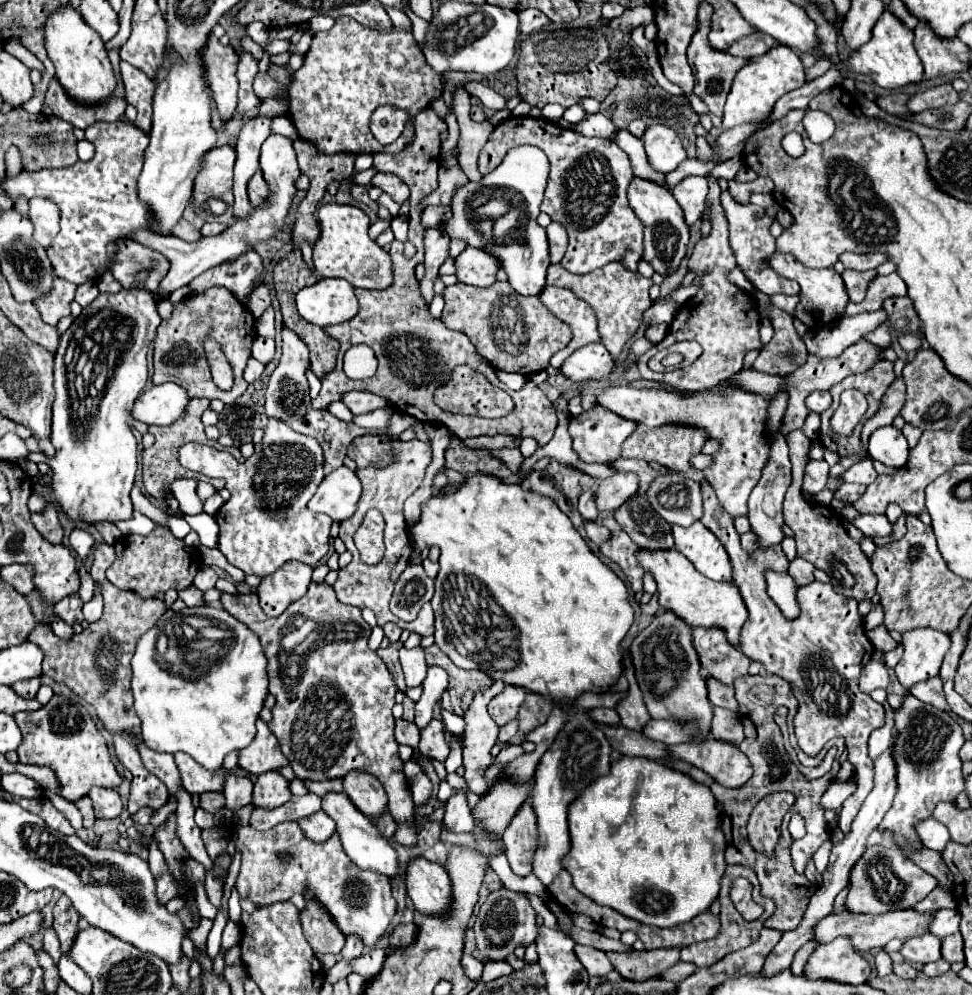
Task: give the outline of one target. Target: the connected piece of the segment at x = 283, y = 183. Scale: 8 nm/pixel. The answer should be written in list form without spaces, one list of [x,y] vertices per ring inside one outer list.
[[[269,135],[261,147],[261,157],[259,157],[259,165],[261,165],[261,171],[263,171],[263,177],[267,179],[267,187],[269,187],[269,195],[267,199],[259,205],[259,207],[253,207],[245,217],[239,217],[233,225],[229,225],[223,233],[215,235],[215,237],[203,237],[195,243],[187,243],[179,237],[163,237],[163,235],[155,235],[151,231],[143,231],[143,229],[137,229],[131,239],[145,245],[145,247],[151,247],[159,253],[163,253],[169,261],[171,261],[171,269],[167,273],[167,277],[163,279],[161,283],[161,289],[155,293],[157,299],[161,297],[167,297],[171,291],[183,287],[183,285],[189,285],[191,279],[195,279],[197,275],[201,275],[203,271],[211,269],[211,267],[217,267],[225,261],[235,261],[239,259],[241,255],[245,255],[247,251],[255,249],[259,243],[263,241],[269,241],[271,237],[275,237],[281,227],[285,225],[287,221],[287,215],[289,215],[289,209],[291,209],[291,203],[295,199],[295,193],[297,193],[297,187],[295,187],[295,181],[299,179],[299,167],[297,167],[297,159],[295,159],[295,151],[293,151],[293,141],[283,137],[283,135]]]

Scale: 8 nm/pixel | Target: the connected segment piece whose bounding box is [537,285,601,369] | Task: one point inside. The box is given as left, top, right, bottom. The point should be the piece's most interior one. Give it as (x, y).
(562, 303)

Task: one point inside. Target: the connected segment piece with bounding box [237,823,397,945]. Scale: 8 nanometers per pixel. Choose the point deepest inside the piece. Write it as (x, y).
(362, 902)

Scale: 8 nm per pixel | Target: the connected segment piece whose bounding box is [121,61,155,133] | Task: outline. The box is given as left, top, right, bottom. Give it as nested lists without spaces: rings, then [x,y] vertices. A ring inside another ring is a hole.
[[[121,61],[121,81],[125,87],[125,101],[137,107],[135,125],[147,133],[151,127],[151,99],[155,93],[151,79],[141,69]]]

